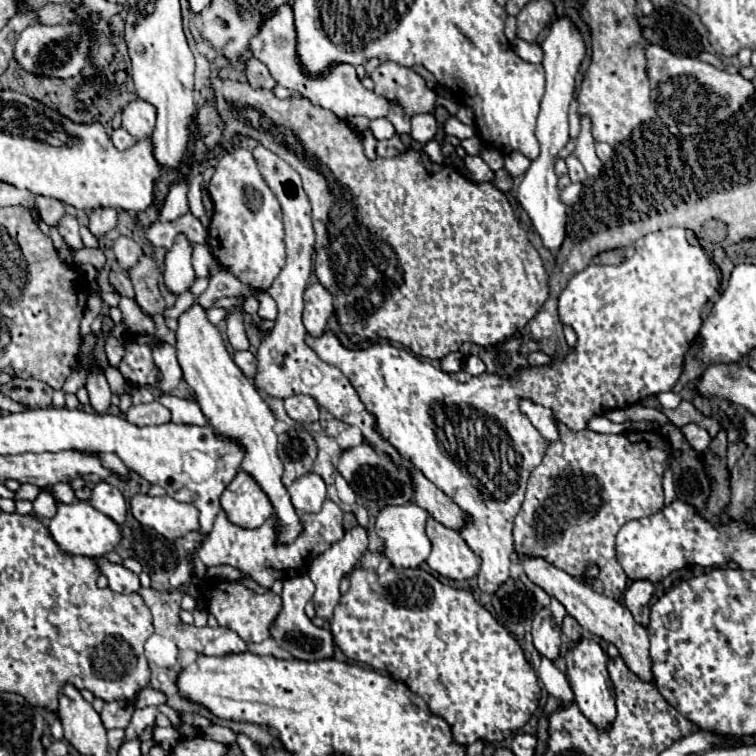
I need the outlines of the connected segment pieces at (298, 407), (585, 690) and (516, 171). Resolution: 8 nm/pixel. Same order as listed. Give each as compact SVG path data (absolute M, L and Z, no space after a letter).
M289 396L283 402L285 402L287 414L295 422L311 424L311 422L315 422L319 418L319 404L311 396Z
M581 638L579 642L575 642L567 650L565 662L567 662L567 676L569 676L569 682L571 682L579 710L599 728L607 728L617 714L615 712L615 690L613 690L613 684L611 684L607 668L605 668L607 666L607 654L603 652L603 648L595 640Z
M513 152L513 154L505 156L505 170L507 170L507 174L511 178L517 178L517 176L525 174L525 170L529 168L529 164L531 162L523 154L519 154L519 152Z

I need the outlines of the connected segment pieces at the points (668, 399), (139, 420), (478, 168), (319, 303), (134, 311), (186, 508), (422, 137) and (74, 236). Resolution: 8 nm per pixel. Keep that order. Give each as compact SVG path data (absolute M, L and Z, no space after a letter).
M672 391L658 394L657 398L663 409L674 409L681 402L680 396Z
M153 400L151 404L141 404L141 406L131 406L127 416L125 416L131 424L137 426L149 426L149 424L167 424L171 420L171 412L159 404L157 400Z
M465 156L463 162L465 162L465 168L471 172L475 182L489 182L493 178L491 168L479 156Z
M313 284L305 290L305 310L303 326L309 336L321 336L329 316L333 314L333 296L323 288L323 284Z
M121 296L119 310L123 312L123 322L125 322L125 326L127 326L133 334L147 334L147 336L153 334L153 330L155 330L153 320L137 306L135 300L129 300L129 298Z
M137 494L131 500L133 516L167 540L179 540L185 534L199 530L199 512L193 504L177 502L171 496L153 498L147 494Z
M431 114L413 116L411 126L413 126L413 132L411 132L413 140L417 140L417 142L429 142L437 134L437 120Z
M63 214L63 218L61 218L59 224L57 224L57 230L59 230L59 234L63 236L63 240L67 242L67 246L69 246L71 250L83 248L83 242L81 242L81 236L79 236L79 224L77 224L75 216Z

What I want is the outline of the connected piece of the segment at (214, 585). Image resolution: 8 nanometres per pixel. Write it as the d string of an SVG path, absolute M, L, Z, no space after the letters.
M209 582L203 588L203 598L209 602L209 612L217 618L219 626L235 630L249 644L259 644L269 638L269 624L273 624L273 616L277 616L277 608L281 608L281 598L271 590L255 594L237 582Z

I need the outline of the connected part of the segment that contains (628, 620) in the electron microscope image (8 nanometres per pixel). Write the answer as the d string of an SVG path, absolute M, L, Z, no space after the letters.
M519 558L519 562L525 568L525 574L529 576L531 582L535 582L537 586L541 586L549 596L557 598L567 612L583 626L587 628L591 634L603 638L605 642L611 642L619 648L619 654L623 656L625 664L629 666L631 672L635 672L641 680L651 682L653 674L651 674L651 660L649 660L649 634L647 630L637 624L631 616L631 612L617 600L611 600L603 594L597 594L591 586L587 586L585 582L569 576L567 572L561 572L559 568L555 568L553 564L541 560L541 558Z

